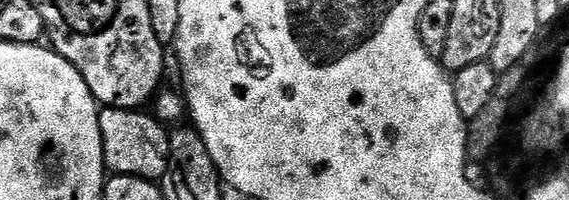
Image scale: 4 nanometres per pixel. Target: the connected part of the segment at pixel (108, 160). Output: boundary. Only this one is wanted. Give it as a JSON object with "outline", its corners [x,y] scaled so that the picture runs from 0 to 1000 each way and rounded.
{"outline":[[[176,540],[176,645],[183,830],[206,880],[241,880],[269,910],[286,905],[299,790],[297,645],[253,550]]]}

